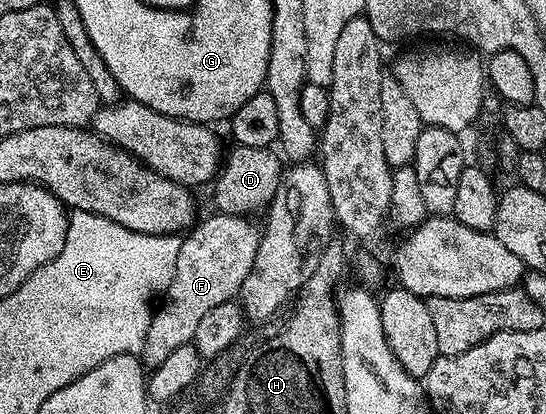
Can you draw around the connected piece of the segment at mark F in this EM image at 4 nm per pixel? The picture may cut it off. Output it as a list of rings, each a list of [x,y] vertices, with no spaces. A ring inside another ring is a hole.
[[[214,212],[213,217],[198,220],[181,237],[179,259],[175,259],[175,275],[165,288],[163,300],[156,306],[143,350],[146,366],[156,367],[179,347],[190,344],[199,323],[219,303],[234,300],[243,287],[243,279],[251,275],[255,251],[259,251],[261,234],[248,216]]]

